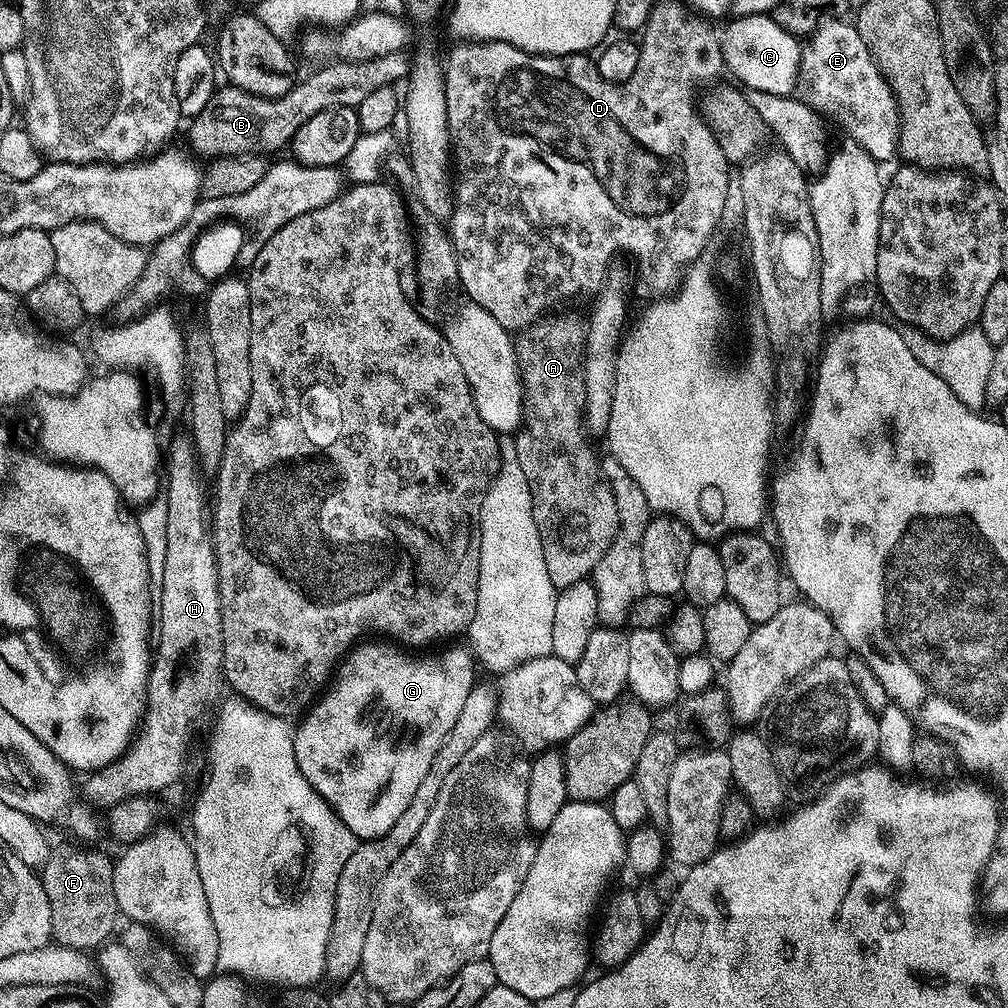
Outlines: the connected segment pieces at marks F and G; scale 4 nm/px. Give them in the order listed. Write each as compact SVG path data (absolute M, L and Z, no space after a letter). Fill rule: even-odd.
M60 852L57 854L49 855L47 864L43 865L42 868L42 879L44 882L44 889L46 890L46 898L50 898L50 914L52 915L52 938L57 944L61 944L64 948L73 948L82 953L87 953L88 948L93 948L93 950L99 949L101 946L109 943L112 931L116 928L116 920L120 916L120 907L118 902L114 898L114 874L112 873L113 861L111 859L107 860L106 857L102 856L98 852L92 853L87 856L84 852Z
M392 642L364 643L357 643L352 651L340 661L334 672L334 679L327 685L323 695L303 713L302 719L299 721L299 723L301 722L300 728L298 724L294 732L294 758L298 758L298 770L302 770L306 782L335 810L338 818L342 818L342 822L346 822L348 829L360 842L373 840L386 834L386 830L390 830L390 826L394 826L394 822L398 822L398 818L404 813L406 806L410 806L410 798L414 798L414 793L418 791L422 778L426 778L426 773L430 770L430 762L434 762L438 750L442 750L442 742L446 742L446 734L450 734L450 730L454 730L454 722L458 722L458 714L462 711L466 698L472 687L478 682L478 676L476 676L478 661L467 647L448 648L445 652L434 653L433 656L415 656L412 653L415 651L405 650Z

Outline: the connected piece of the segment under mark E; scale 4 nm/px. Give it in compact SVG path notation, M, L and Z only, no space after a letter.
M829 18L807 37L800 60L798 92L804 103L810 105L817 113L826 112L836 117L848 131L847 135L861 144L877 162L897 159L900 147L900 106L887 77L880 72L880 67L866 42L862 42L862 34L858 34L855 23L845 22L840 18Z

